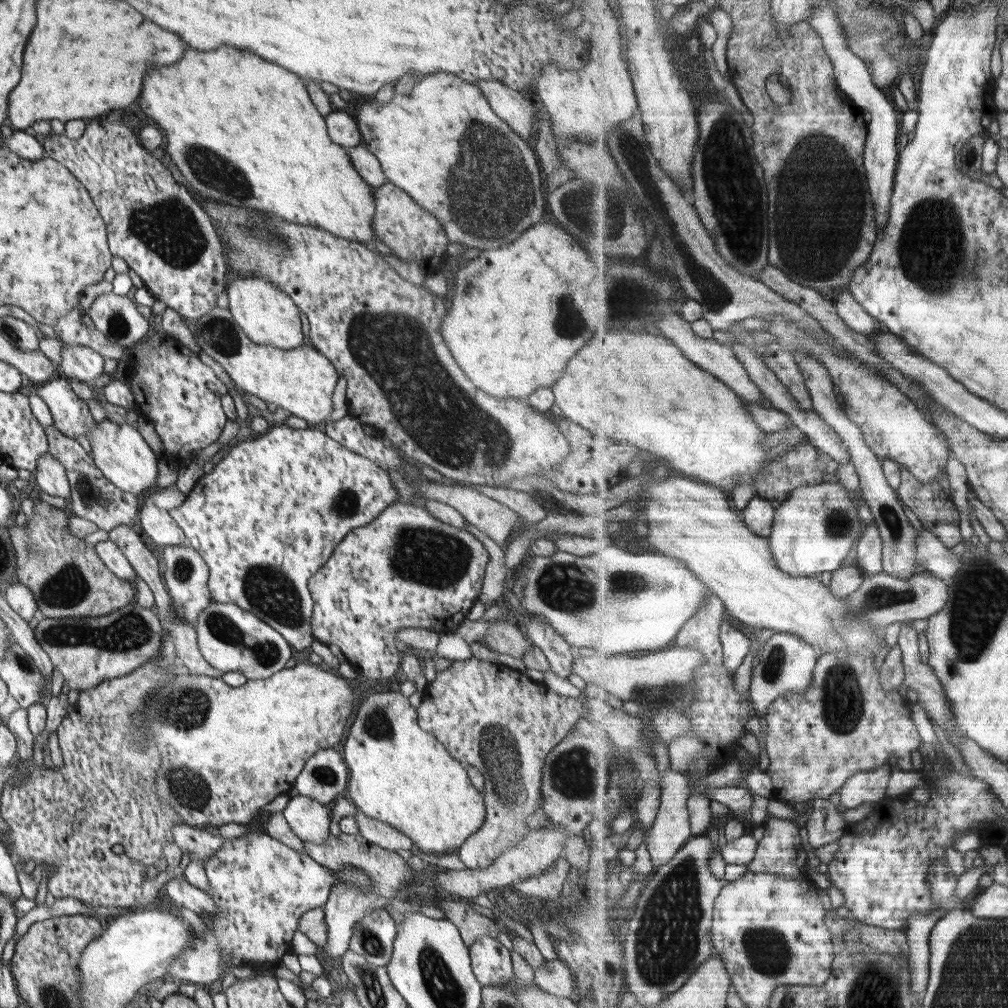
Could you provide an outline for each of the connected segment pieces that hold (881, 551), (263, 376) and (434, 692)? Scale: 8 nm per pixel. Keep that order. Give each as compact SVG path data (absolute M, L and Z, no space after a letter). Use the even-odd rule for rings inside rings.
M875 521L868 525L865 534L857 546L857 564L866 570L869 576L887 572L885 565L885 541L882 530Z
M218 306L193 323L203 358L221 364L235 386L242 391L262 398L266 403L278 405L278 408L305 420L311 427L321 428L329 420L339 374L330 359L314 347L303 345L284 350L267 344L256 344L234 322L231 312Z
M476 657L461 661L453 661L453 663L446 669L436 673L434 682L430 683L425 692L423 693L422 703L417 709L417 723L422 730L430 733L434 738L440 741L446 747L446 750L455 757L458 762L464 764L464 766L470 765L476 767L485 776L485 787L483 790L486 816L482 828L475 832L470 838L456 851L458 858L467 866L468 869L474 868L486 868L490 866L497 858L500 858L504 852L510 850L513 846L516 846L522 839L531 831L528 821L531 818L531 814L535 810L542 809L542 767L545 763L545 758L549 756L550 752L554 750L557 744L560 744L565 736L573 729L575 724L585 715L591 713L596 701L588 693L584 692L576 699L576 718L570 718L570 697L564 695L558 695L557 693L548 690L547 686L543 683L537 683L531 680L525 672L517 669L511 669L510 667L488 660L480 660Z

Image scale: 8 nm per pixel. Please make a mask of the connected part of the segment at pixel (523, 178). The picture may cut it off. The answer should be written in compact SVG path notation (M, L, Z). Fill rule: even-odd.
M433 73L428 76L420 76L414 84L414 89L409 95L394 93L392 100L386 104L380 104L374 99L373 103L367 101L360 106L356 113L361 145L366 147L380 161L382 170L388 181L406 192L423 210L431 212L442 225L449 242L458 242L467 248L476 248L478 252L492 250L520 238L525 230L540 222L546 209L546 201L542 195L542 180L538 169L537 154L523 138L520 138L491 108L487 98L482 94L478 86L458 78L450 73Z

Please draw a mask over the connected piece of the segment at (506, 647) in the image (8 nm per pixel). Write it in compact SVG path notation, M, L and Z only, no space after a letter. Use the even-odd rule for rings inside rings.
M492 620L482 642L492 651L502 652L514 658L523 658L527 650L531 649L531 641L524 636L515 623Z

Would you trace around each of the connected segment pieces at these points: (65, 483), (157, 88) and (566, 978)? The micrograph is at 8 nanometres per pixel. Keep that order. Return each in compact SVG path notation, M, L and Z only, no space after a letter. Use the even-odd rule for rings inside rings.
M50 452L38 459L36 471L31 480L35 488L40 488L50 496L60 496L69 502L71 488L64 466L54 459Z
M222 47L214 51L200 51L186 48L184 57L176 65L156 66L154 72L148 72L144 80L142 96L138 98L140 106L145 114L156 122L156 126L162 129L168 142L167 152L173 161L172 167L179 178L187 182L196 194L205 199L218 200L227 205L246 207L247 209L264 211L280 220L294 224L310 225L331 232L334 236L340 236L346 240L356 241L370 246L371 240L378 239L373 229L373 216L375 215L375 200L372 196L372 187L358 174L352 164L350 155L345 147L336 144L327 131L325 117L323 117L309 97L305 84L297 74L290 72L276 64L270 63L250 51L240 51L234 47Z
M559 959L545 960L544 964L535 968L535 984L554 996L576 1000L577 986L571 968Z

